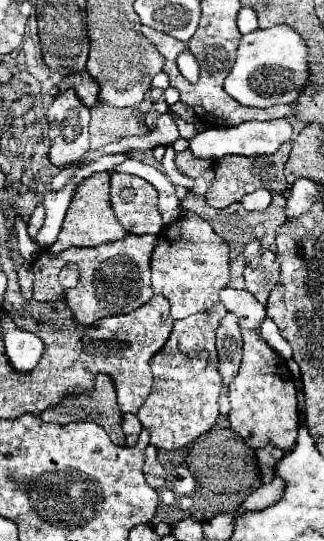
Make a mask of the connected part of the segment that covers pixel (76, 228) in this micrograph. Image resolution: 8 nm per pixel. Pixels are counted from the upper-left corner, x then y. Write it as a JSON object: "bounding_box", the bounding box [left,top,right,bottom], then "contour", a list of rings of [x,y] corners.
{"bounding_box":[50,172,126,254],"contour":[[[98,172],[92,174],[90,178],[86,178],[80,186],[78,192],[72,198],[72,204],[66,212],[62,230],[58,240],[52,244],[50,252],[52,254],[60,254],[72,246],[78,248],[90,248],[90,246],[100,246],[100,244],[108,244],[108,242],[116,242],[122,240],[126,236],[126,230],[122,228],[122,224],[118,222],[112,206],[110,206],[110,172]]]}

